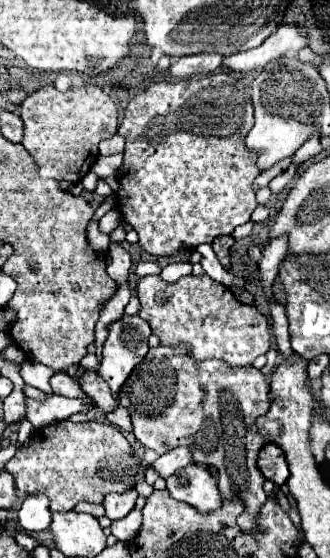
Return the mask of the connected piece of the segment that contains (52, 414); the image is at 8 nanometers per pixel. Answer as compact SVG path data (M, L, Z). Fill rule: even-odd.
M46 395L42 401L26 397L26 405L26 417L36 429L56 421L64 421L70 415L88 409L80 399L66 399L58 395Z

